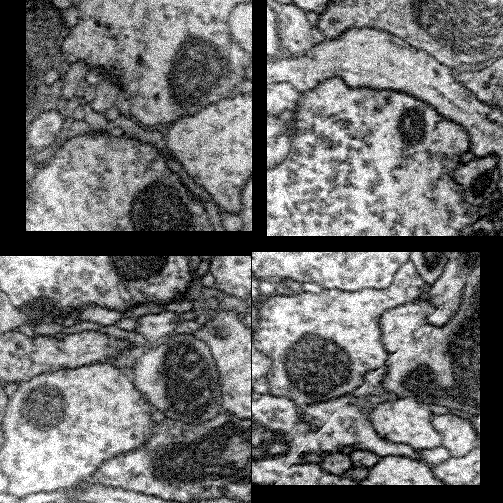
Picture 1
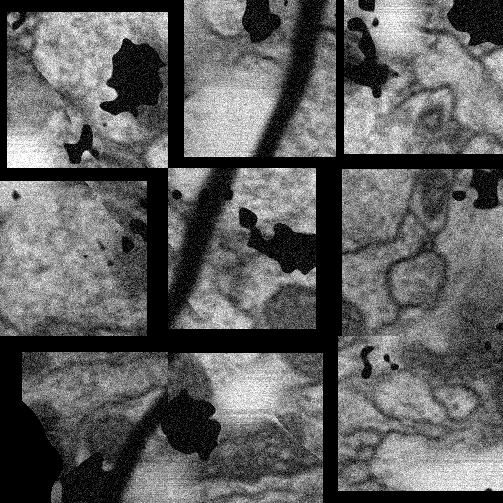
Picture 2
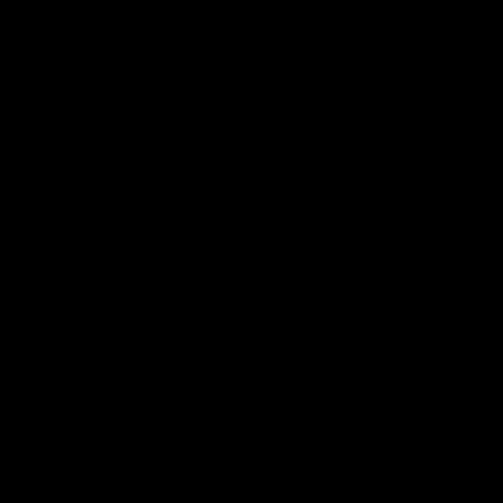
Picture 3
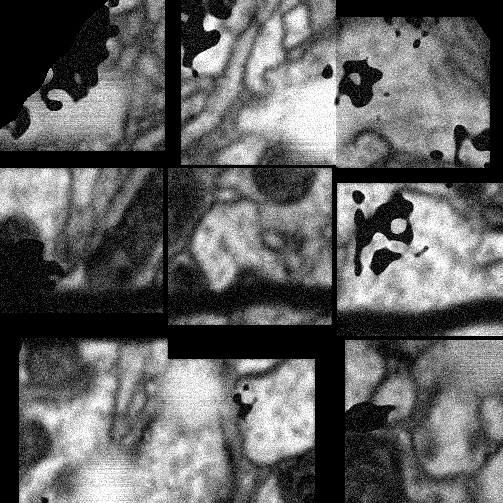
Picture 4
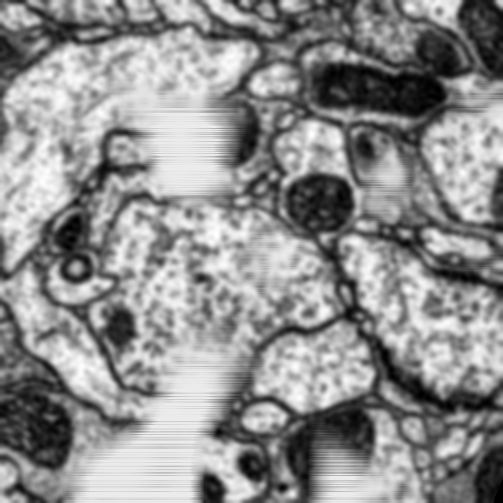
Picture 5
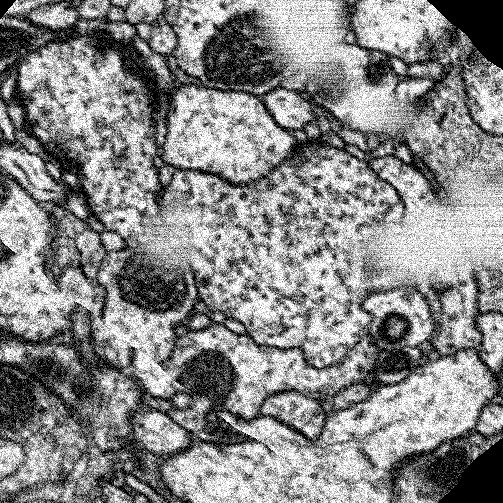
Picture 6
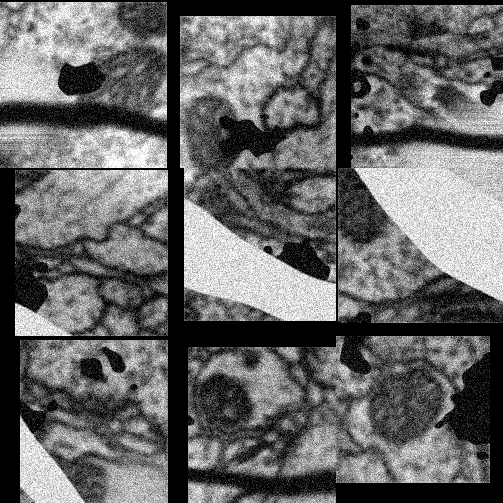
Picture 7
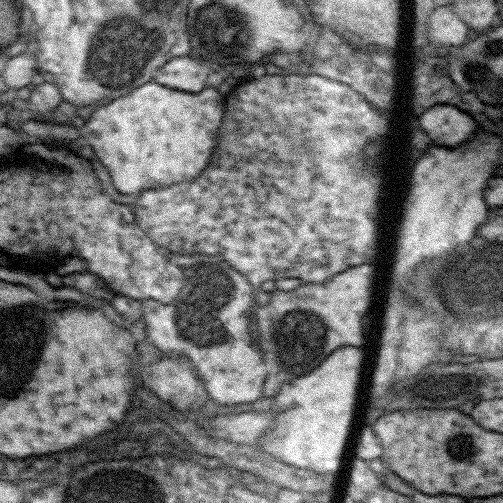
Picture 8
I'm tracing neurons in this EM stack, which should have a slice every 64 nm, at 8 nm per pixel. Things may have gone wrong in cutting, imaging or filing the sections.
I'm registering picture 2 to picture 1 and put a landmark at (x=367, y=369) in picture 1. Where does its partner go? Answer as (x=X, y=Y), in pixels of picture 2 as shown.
(x=381, y=326)

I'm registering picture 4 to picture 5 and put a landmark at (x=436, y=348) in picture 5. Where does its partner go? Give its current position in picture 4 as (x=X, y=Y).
(x=180, y=477)

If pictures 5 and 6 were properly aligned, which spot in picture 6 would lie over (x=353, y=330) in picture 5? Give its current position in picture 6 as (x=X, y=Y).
(x=176, y=152)

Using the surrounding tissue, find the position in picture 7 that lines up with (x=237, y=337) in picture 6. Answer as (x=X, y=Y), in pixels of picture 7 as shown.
(x=206, y=70)

